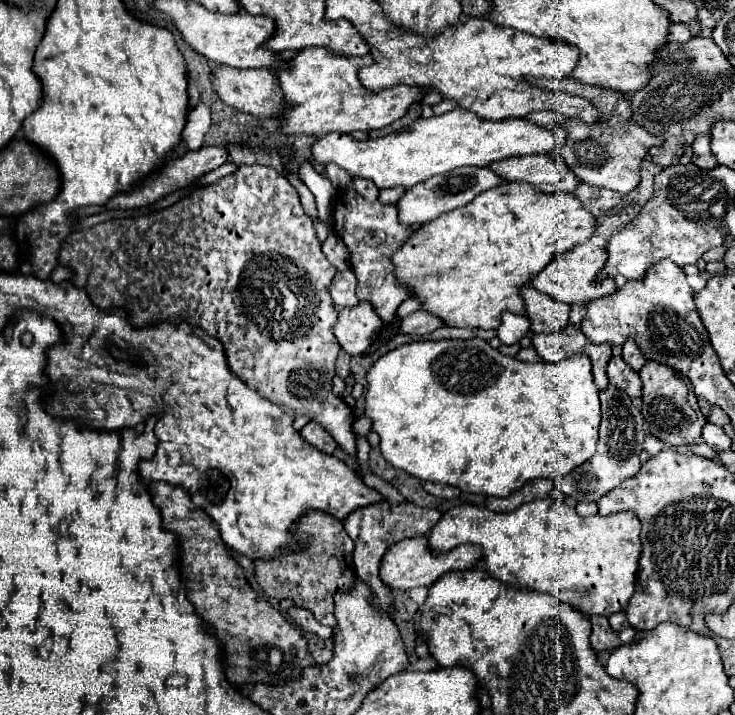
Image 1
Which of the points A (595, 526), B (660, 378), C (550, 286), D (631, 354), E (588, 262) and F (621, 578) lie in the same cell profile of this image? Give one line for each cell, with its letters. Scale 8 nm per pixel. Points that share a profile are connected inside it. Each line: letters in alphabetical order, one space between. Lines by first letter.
A F
B
C E
D

